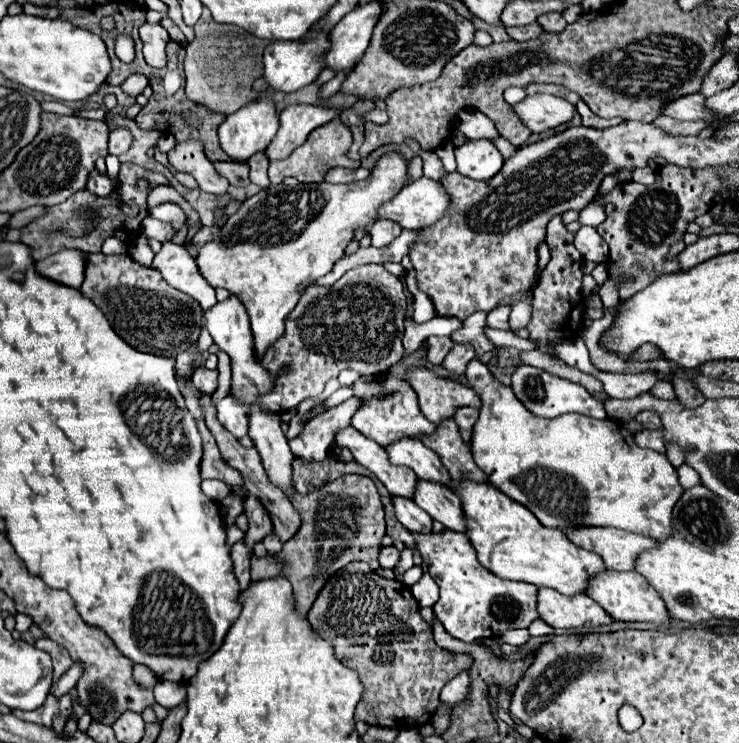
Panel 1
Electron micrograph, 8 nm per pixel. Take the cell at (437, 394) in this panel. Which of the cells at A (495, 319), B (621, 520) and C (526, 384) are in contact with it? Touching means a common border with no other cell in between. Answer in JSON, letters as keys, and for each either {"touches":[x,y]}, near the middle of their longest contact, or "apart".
{"A":"apart","B":{"touches":[477,393]},"C":"apart"}

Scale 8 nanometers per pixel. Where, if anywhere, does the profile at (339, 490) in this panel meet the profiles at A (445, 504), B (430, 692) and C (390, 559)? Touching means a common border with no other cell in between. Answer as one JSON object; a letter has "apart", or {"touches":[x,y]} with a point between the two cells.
{"A":"apart","B":{"touches":[335,573]},"C":{"touches":[378,557]}}

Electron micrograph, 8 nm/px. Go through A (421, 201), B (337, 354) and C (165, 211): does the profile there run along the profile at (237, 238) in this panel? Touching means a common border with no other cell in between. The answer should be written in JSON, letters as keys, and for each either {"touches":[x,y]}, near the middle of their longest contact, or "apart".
{"A":{"touches":[387,199]},"B":{"touches":[284,321]},"C":"apart"}

